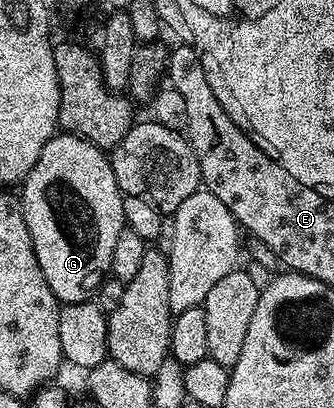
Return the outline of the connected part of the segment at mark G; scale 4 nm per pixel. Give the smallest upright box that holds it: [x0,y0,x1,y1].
[20,132,126,305]

